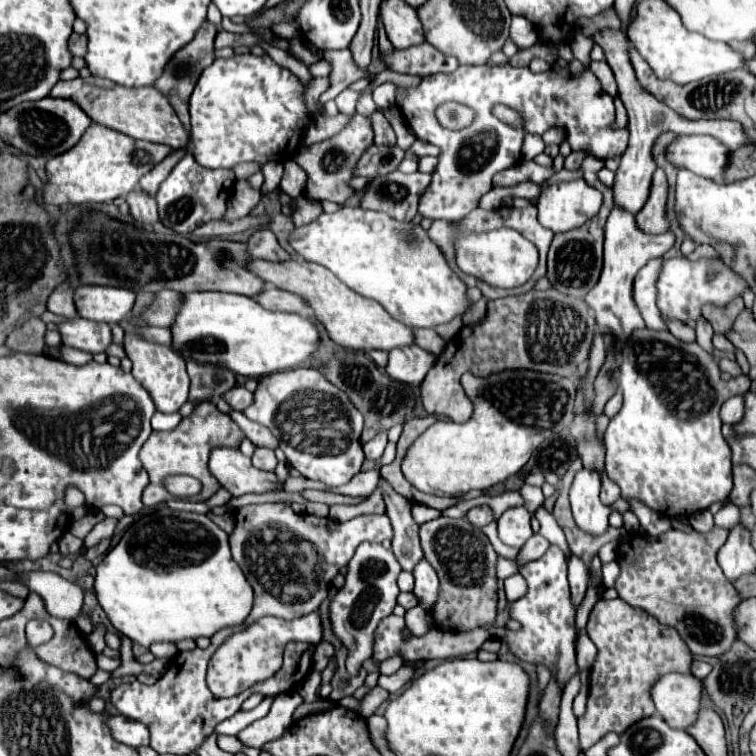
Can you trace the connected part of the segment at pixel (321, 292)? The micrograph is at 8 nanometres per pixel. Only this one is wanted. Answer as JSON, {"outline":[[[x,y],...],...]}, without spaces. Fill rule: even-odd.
{"outline":[[[250,260],[246,266],[258,278],[264,278],[266,284],[272,284],[280,290],[298,294],[312,308],[314,318],[324,326],[328,336],[344,346],[354,350],[392,350],[396,346],[414,344],[412,328],[396,322],[378,302],[364,298],[344,286],[328,268],[306,262],[306,260],[286,260],[286,262],[266,262],[266,260]]]}

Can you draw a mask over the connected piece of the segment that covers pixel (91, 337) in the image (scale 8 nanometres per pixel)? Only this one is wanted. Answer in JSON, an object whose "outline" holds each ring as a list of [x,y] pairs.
{"outline":[[[74,318],[58,324],[58,332],[62,336],[62,346],[78,348],[90,354],[104,352],[106,346],[112,344],[112,332],[108,324]]]}

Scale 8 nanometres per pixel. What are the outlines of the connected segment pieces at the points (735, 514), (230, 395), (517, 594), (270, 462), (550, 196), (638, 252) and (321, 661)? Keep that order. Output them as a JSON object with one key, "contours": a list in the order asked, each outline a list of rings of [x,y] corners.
{"contours":[[[[729,502],[714,515],[714,524],[729,530],[740,521],[740,518],[741,514],[738,507]]],[[[236,386],[228,392],[222,394],[222,398],[234,408],[234,410],[244,410],[248,404],[252,404],[252,392],[248,392],[244,386]]],[[[516,574],[516,576],[510,576],[504,580],[504,590],[506,590],[508,602],[516,602],[518,598],[522,598],[526,594],[528,584],[526,584],[522,574]]],[[[256,448],[254,456],[252,456],[252,464],[260,470],[274,470],[278,460],[274,456],[274,450],[268,450],[268,448]]],[[[582,178],[552,184],[538,200],[538,220],[554,234],[574,230],[598,214],[602,194]]],[[[612,208],[608,222],[606,222],[606,242],[604,242],[604,268],[600,274],[598,284],[586,294],[586,302],[588,306],[596,312],[596,324],[598,330],[602,334],[612,336],[612,340],[616,342],[616,350],[622,350],[622,340],[630,338],[630,334],[638,328],[644,328],[644,320],[640,316],[640,310],[632,298],[632,282],[634,276],[638,274],[638,270],[650,260],[650,258],[658,258],[664,256],[676,242],[676,236],[672,232],[664,232],[658,236],[650,236],[644,234],[636,222],[634,216]]],[[[325,641],[320,642],[316,646],[313,656],[313,670],[322,672],[328,665],[328,662],[333,657],[334,653],[335,650],[333,645]]]]}

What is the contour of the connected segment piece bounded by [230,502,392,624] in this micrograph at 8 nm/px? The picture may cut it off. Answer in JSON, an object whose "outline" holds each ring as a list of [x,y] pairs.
{"outline":[[[250,504],[234,512],[234,530],[230,534],[232,556],[246,574],[248,582],[254,588],[254,608],[250,614],[250,624],[262,616],[282,616],[282,618],[300,618],[306,616],[326,600],[330,584],[342,566],[350,562],[354,550],[360,542],[382,542],[392,538],[392,524],[388,516],[356,516],[348,522],[336,522],[330,518],[318,518],[310,514],[296,514],[288,504]]]}

